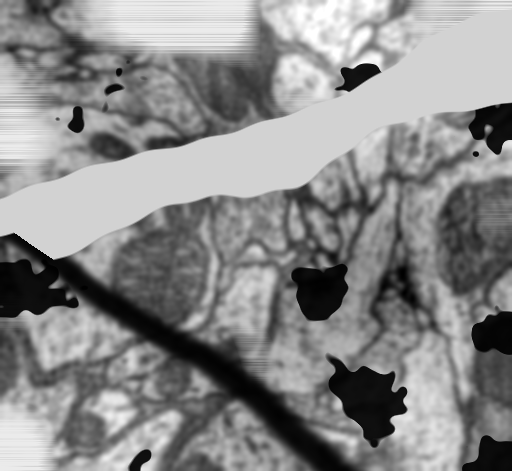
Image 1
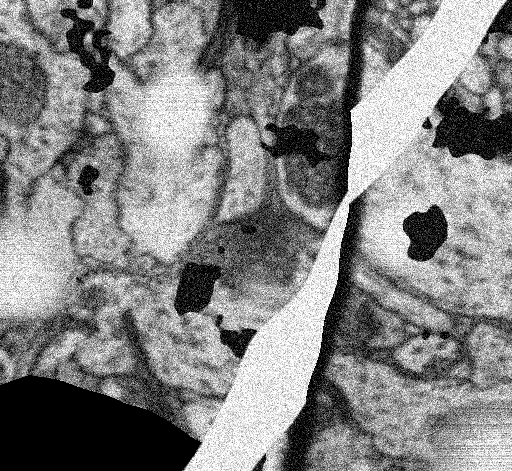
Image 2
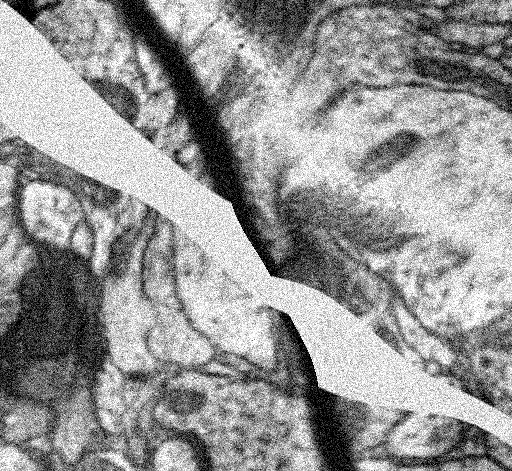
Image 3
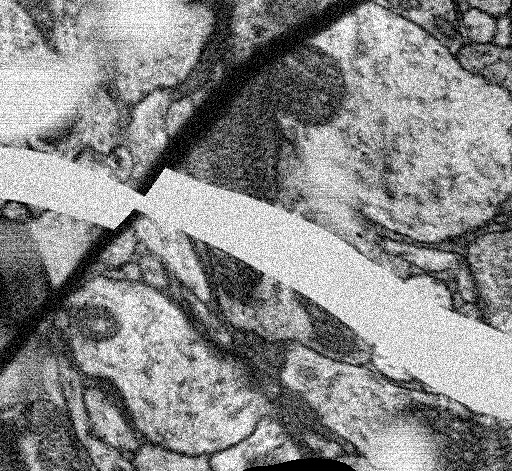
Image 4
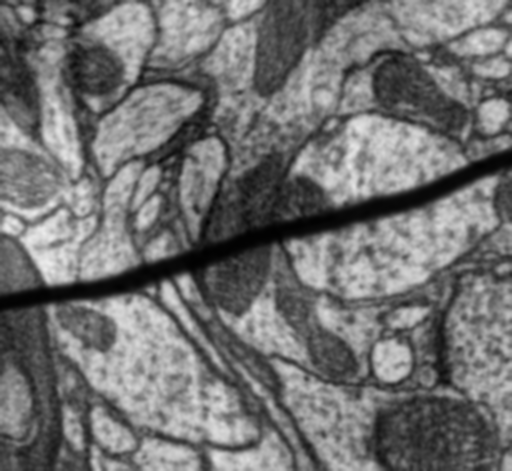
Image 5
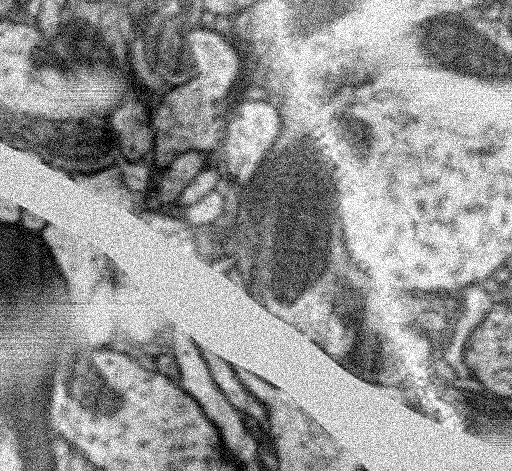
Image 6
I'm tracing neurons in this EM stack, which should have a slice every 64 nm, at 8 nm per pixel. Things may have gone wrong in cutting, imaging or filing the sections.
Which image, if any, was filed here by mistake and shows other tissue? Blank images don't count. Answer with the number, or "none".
none

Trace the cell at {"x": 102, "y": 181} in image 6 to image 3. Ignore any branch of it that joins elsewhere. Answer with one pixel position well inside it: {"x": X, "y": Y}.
{"x": 127, "y": 315}

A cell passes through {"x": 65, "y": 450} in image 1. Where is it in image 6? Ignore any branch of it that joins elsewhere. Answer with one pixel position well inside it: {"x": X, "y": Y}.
{"x": 447, "y": 371}

